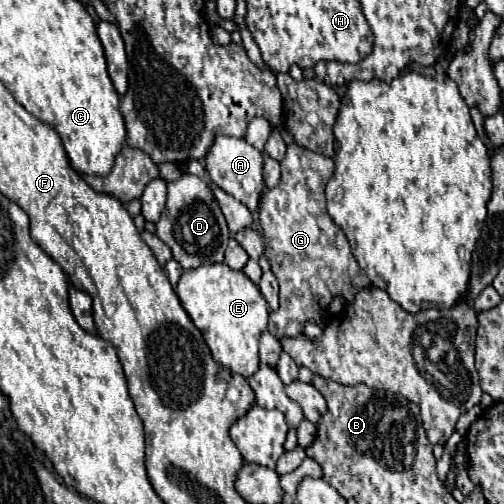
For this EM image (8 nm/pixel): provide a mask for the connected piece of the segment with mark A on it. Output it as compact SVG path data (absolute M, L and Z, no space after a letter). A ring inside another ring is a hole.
M217 136L215 144L211 146L211 152L205 158L205 166L209 172L209 178L223 188L227 194L243 202L251 212L259 208L259 200L265 188L263 182L263 154L253 148L243 138L231 138L231 136Z

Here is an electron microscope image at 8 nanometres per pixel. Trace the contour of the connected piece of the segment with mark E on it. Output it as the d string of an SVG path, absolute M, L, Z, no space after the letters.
M203 264L199 268L183 272L179 284L177 284L177 296L185 308L185 312L191 316L193 324L201 330L213 358L227 370L241 374L243 378L253 376L259 370L259 338L267 330L269 310L263 294L259 292L259 286L253 284L243 272L231 270L227 264Z

